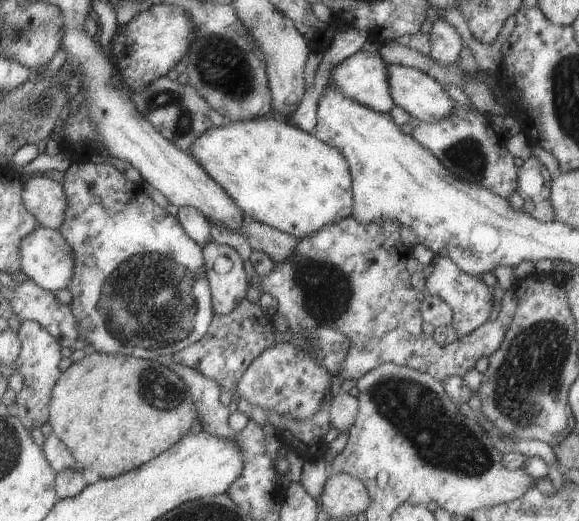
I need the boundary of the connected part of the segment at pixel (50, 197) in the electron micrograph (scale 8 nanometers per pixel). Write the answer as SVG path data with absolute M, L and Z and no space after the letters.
M44 175L24 178L21 201L40 227L56 230L64 223L66 199L60 183Z

